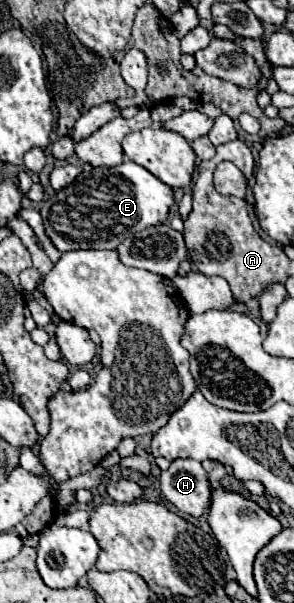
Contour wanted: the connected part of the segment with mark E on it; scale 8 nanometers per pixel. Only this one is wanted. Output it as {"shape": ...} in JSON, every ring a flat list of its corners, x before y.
{"shape":[[124,160,112,168,82,166,82,174,66,188,46,198,42,220,46,234,60,252,68,250,116,250,130,234,166,220,174,204,174,190,152,176,146,168]]}

